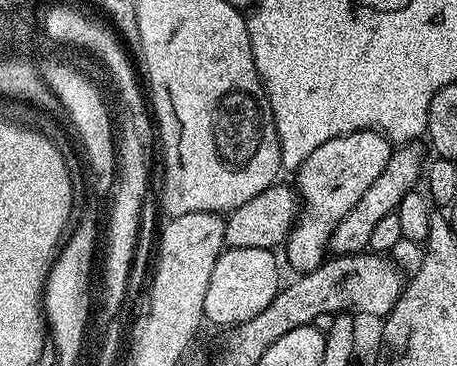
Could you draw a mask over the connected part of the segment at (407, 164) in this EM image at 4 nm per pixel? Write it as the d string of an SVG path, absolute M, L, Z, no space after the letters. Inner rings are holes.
M418 144L399 145L391 153L388 164L384 164L384 172L380 172L380 176L376 176L376 181L368 187L368 192L364 192L364 196L360 196L356 208L352 208L352 212L348 212L348 216L344 216L344 220L340 220L340 224L332 232L328 247L329 253L341 256L365 251L370 245L370 237L377 222L383 216L397 211L400 200L404 200L404 196L419 185L423 174L424 161L422 162L422 150Z

